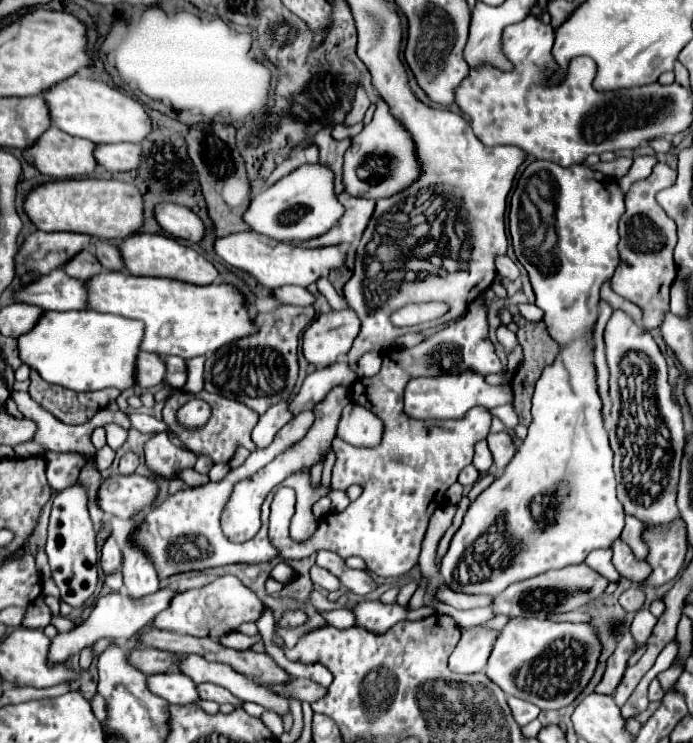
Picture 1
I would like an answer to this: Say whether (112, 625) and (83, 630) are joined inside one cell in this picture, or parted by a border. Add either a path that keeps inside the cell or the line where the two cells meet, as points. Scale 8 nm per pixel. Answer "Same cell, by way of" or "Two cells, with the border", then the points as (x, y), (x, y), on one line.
Same cell, by way of (98, 626)

